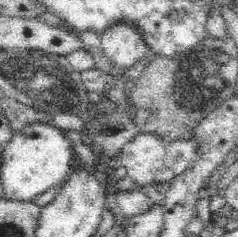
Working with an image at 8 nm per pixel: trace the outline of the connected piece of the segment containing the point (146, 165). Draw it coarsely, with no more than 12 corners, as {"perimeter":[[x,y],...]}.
{"perimeter":[[139,132],[121,147],[118,164],[137,186],[164,166],[166,143]]}

